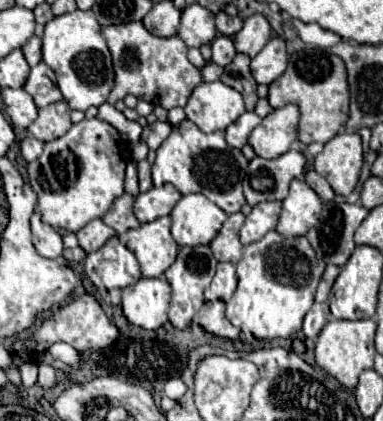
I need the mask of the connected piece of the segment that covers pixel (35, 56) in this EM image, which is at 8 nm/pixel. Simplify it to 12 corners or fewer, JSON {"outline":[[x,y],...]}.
{"outline":[[33,36],[23,54],[29,66],[41,60],[41,38]]}

